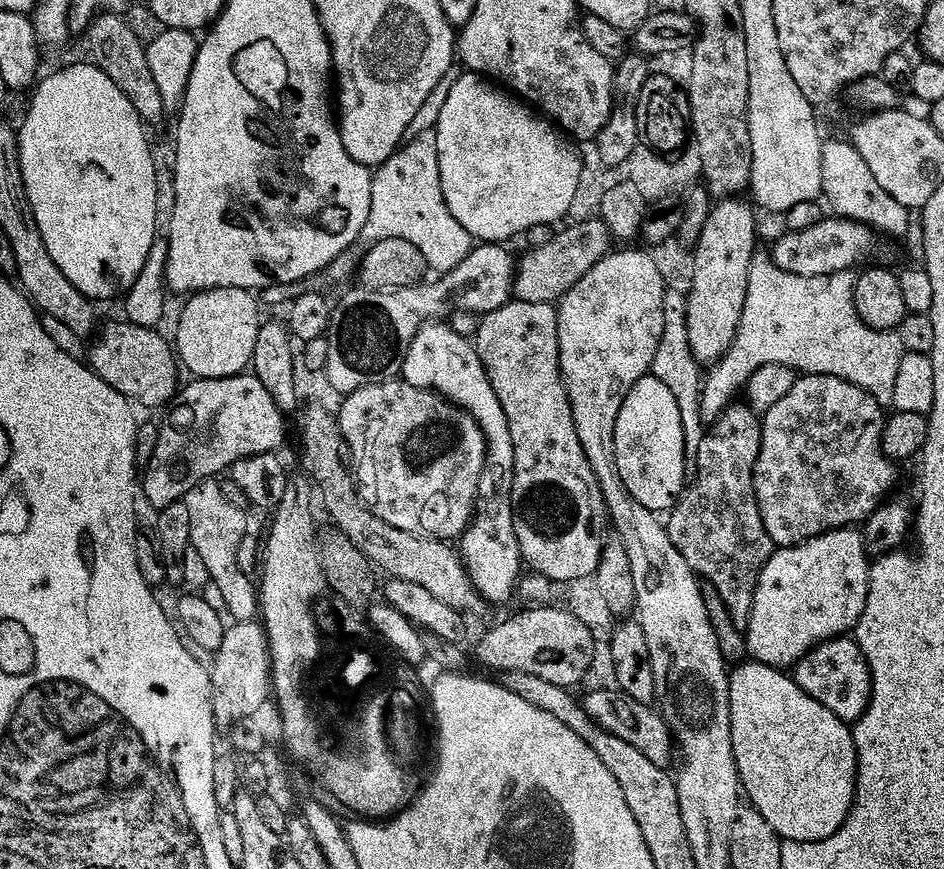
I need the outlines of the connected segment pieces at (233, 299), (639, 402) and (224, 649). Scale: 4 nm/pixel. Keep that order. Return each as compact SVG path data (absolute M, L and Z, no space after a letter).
M218 287L187 297L174 333L174 348L181 365L185 365L193 377L235 376L251 363L260 325L253 296L245 288Z
M644 375L632 388L625 389L612 427L610 460L621 489L652 512L663 513L676 503L686 480L686 435L676 399L657 376Z
M255 619L241 620L225 627L221 645L211 660L212 716L216 720L217 729L231 729L252 718L263 706L264 699L270 696L268 638L263 627Z

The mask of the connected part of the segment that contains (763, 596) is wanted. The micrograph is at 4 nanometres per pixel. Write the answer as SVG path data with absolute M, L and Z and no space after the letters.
M816 538L807 545L808 548L801 556L792 556L793 549L788 546L781 547L776 550L776 553L769 558L764 564L764 569L761 570L760 576L755 577L754 587L752 590L752 602L746 609L746 617L748 616L748 629L744 632L744 644L748 647L748 656L751 659L758 660L762 663L771 664L775 666L795 665L798 660L807 655L809 651L822 643L824 640L829 640L832 637L839 637L845 630L843 628L851 629L856 621L860 619L860 615L864 613L864 607L868 601L868 593L870 591L869 585L864 585L864 579L868 576L868 560L864 557L864 548L866 544L863 539L859 540L822 540L826 538Z

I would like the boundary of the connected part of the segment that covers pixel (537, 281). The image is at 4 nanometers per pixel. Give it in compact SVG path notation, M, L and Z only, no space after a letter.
M599 218L584 220L581 224L572 224L561 232L556 232L545 244L532 248L523 257L519 257L516 265L516 279L512 281L512 291L515 299L526 302L559 301L564 293L594 266L609 251L610 233Z

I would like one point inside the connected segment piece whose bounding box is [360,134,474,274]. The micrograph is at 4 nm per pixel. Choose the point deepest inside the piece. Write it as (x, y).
(405, 202)

